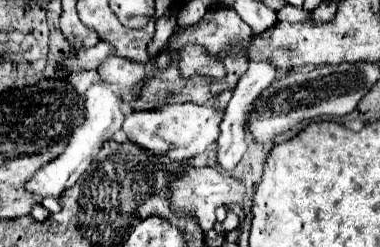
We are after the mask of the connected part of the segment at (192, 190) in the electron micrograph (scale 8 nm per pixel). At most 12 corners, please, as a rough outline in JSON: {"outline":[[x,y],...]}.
{"outline":[[212,167],[172,177],[170,201],[214,229],[216,207],[244,209],[242,179]]}

